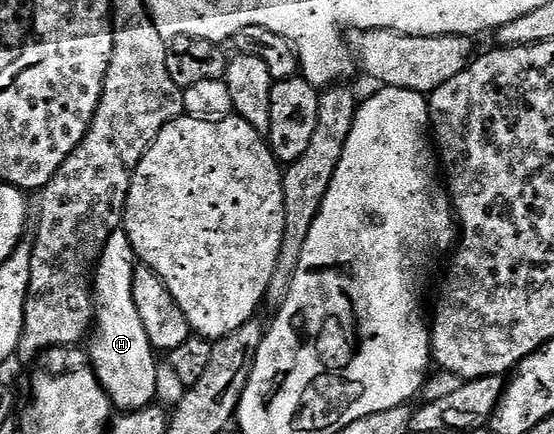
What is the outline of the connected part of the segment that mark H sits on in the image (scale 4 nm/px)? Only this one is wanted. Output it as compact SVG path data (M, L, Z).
M119 229L112 233L112 237L108 237L98 258L98 265L94 268L92 280L94 322L88 339L91 363L89 366L105 389L111 404L117 410L119 407L122 413L134 413L130 411L138 410L141 412L149 408L156 399L156 352L148 341L148 333L144 333L144 323L140 321L135 302L132 301L135 266L136 256L132 241L125 230Z

